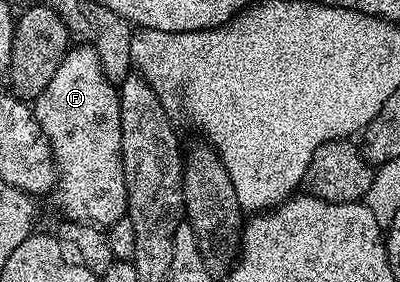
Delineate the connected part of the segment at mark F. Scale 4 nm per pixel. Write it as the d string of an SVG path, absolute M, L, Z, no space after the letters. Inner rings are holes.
M77 44L69 48L62 59L54 79L50 79L46 91L34 102L36 121L52 148L52 157L56 160L56 187L54 198L60 204L63 216L69 221L85 221L88 225L108 227L127 214L128 188L124 182L124 164L116 161L116 137L122 139L120 122L120 91L106 75L98 53L92 45Z

